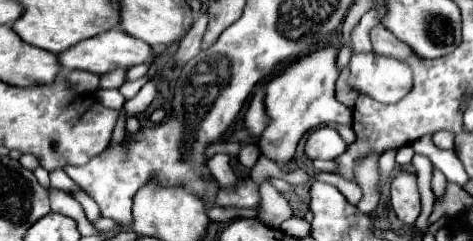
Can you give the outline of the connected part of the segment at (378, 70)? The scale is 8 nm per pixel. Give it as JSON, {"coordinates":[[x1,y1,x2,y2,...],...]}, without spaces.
{"coordinates":[[353,53,349,69,351,87,381,103,395,103,411,89,411,69,391,57]]}

